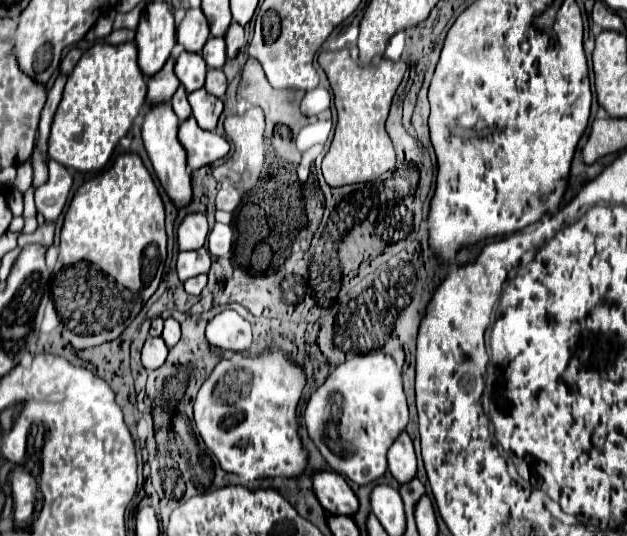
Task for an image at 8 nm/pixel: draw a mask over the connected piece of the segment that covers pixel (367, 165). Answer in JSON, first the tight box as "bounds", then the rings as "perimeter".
{"bounds":[318,48,408,186],"perimeter":[[[342,48],[338,52],[320,52],[318,62],[330,80],[334,106],[338,110],[334,140],[322,160],[322,174],[326,184],[344,186],[354,182],[368,182],[388,170],[394,170],[396,154],[384,130],[384,122],[390,112],[392,96],[400,86],[408,66],[404,62],[392,62],[388,58],[380,58],[376,64],[370,66],[358,66],[350,58],[348,48]]]}

